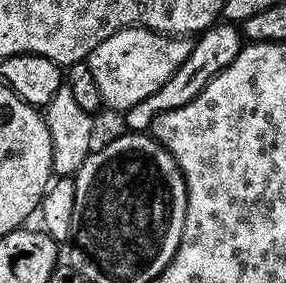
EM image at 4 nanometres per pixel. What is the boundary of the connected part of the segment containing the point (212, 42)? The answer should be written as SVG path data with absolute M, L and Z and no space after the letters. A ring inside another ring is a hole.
M216 21L213 26L200 31L192 42L189 57L185 57L181 69L177 69L177 73L173 73L173 77L169 77L169 81L165 81L165 85L161 85L161 89L157 89L157 93L149 93L149 97L145 97L145 101L137 101L137 105L133 105L126 111L126 130L146 132L150 128L151 122L161 113L181 109L189 101L196 99L205 89L205 85L209 85L209 81L213 81L213 77L217 73L221 73L221 69L233 65L237 53L243 50L244 46L243 32L234 23Z

